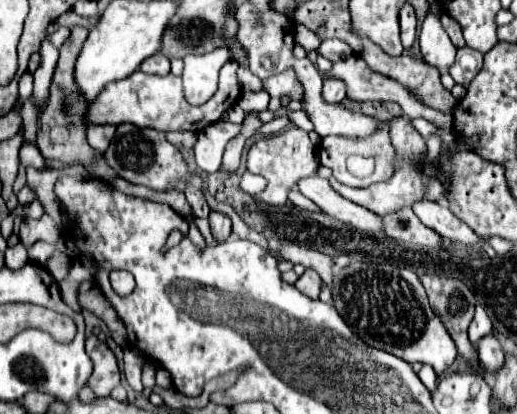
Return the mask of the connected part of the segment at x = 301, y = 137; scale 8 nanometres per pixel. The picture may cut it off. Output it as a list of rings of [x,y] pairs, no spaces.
[[[297,126],[283,130],[283,134],[279,136],[267,136],[267,138],[257,140],[247,154],[247,170],[267,180],[267,188],[255,196],[257,202],[263,202],[267,206],[285,206],[289,190],[295,188],[299,180],[315,174],[317,168],[319,168],[317,148],[311,144],[307,132]]]

